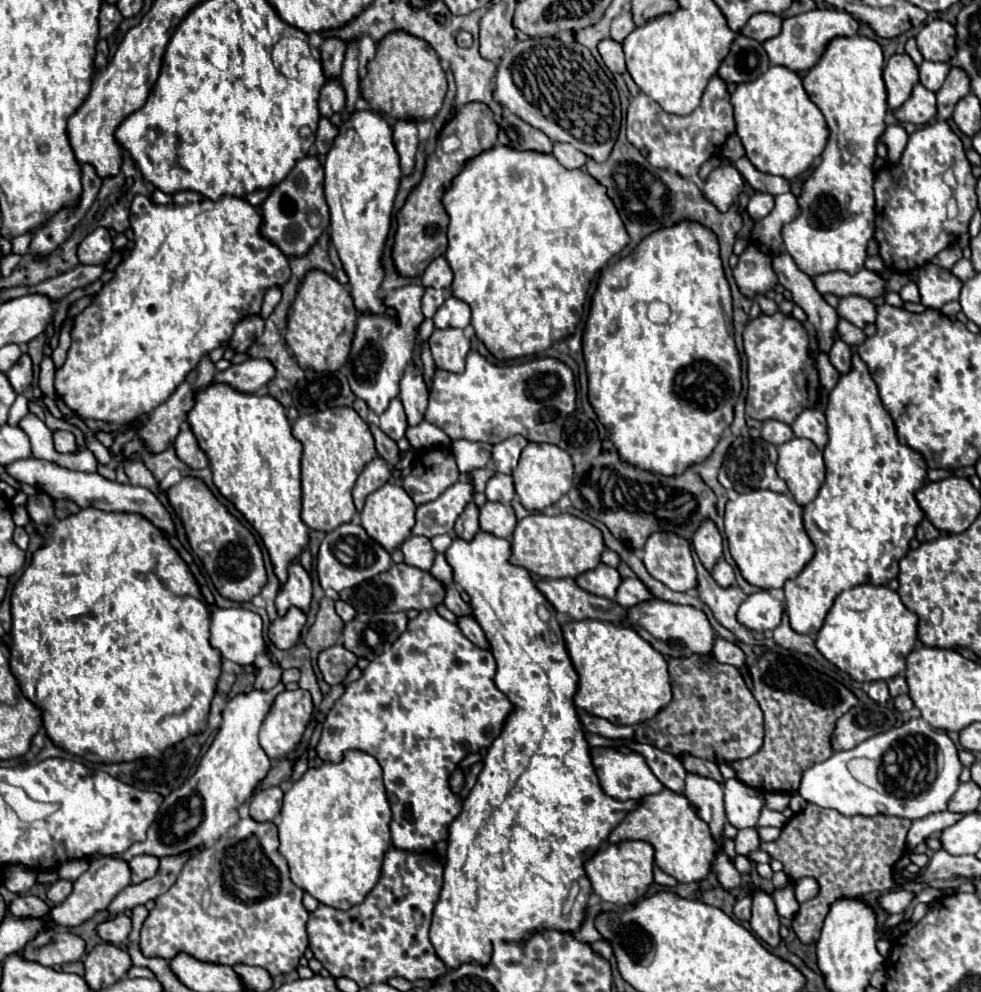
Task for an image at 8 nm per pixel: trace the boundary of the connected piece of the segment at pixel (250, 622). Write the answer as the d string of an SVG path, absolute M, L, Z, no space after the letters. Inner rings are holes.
M214 608L210 642L226 660L240 666L252 664L266 650L262 618L246 608Z

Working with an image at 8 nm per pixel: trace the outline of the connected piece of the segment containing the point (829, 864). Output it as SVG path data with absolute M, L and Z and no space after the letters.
M812 806L812 814L808 816L806 824L786 824L778 840L760 844L760 850L768 852L774 860L784 864L784 872L790 878L798 880L812 876L820 884L820 894L808 902L802 902L792 920L792 928L802 944L818 942L828 906L832 906L832 902L838 898L867 901L875 909L878 926L884 923L889 914L877 905L873 896L898 888L892 878L892 866L900 860L902 854L906 854L908 828L908 818L892 818L884 814L878 814L876 818L860 814L844 816L830 808Z

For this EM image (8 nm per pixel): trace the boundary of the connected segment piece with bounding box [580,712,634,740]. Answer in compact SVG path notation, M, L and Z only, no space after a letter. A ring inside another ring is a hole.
M580 712L580 720L590 734L598 734L602 738L610 740L634 740L634 728L632 726L616 726L604 718L590 716L586 712Z

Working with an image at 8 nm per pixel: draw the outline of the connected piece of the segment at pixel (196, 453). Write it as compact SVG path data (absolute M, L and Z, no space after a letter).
M182 428L180 430L180 434L174 440L174 450L176 450L176 456L184 464L188 464L190 468L194 468L194 470L200 470L200 468L208 466L208 458L198 448L198 442L196 442L196 438L194 438L194 434L192 434L190 428Z

